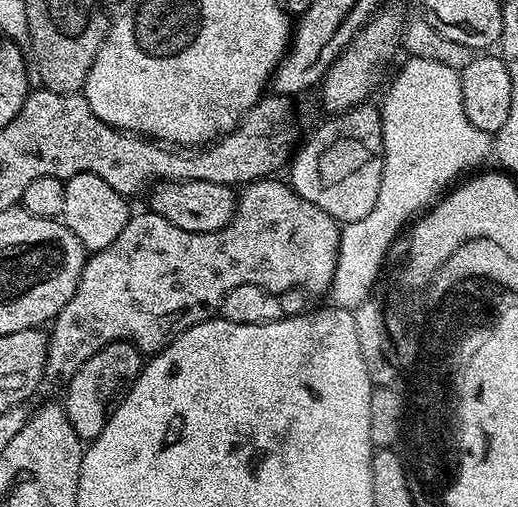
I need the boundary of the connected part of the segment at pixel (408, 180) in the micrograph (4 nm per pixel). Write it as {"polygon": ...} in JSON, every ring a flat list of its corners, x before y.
{"polygon":[[411,57,406,61,381,102,383,176,377,202,366,217,346,224,339,233,337,269,329,288,330,302,337,307,354,309,372,298,387,250,399,232,493,151,492,136,465,117,459,72,432,59]]}

